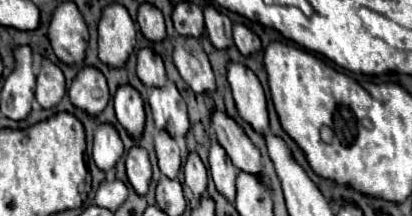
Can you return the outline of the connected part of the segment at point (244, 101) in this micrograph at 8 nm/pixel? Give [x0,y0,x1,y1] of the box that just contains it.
[227,62,269,134]

